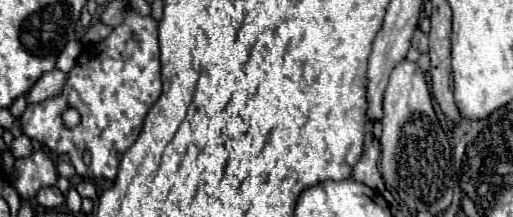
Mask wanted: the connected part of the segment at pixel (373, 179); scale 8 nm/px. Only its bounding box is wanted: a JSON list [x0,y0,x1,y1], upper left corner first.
[352,140,384,192]

